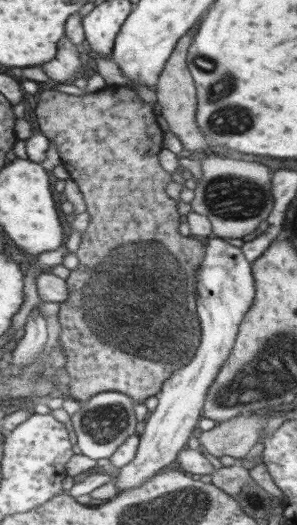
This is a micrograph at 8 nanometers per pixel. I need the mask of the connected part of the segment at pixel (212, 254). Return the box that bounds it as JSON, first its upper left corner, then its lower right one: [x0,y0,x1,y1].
[114,237,255,492]

